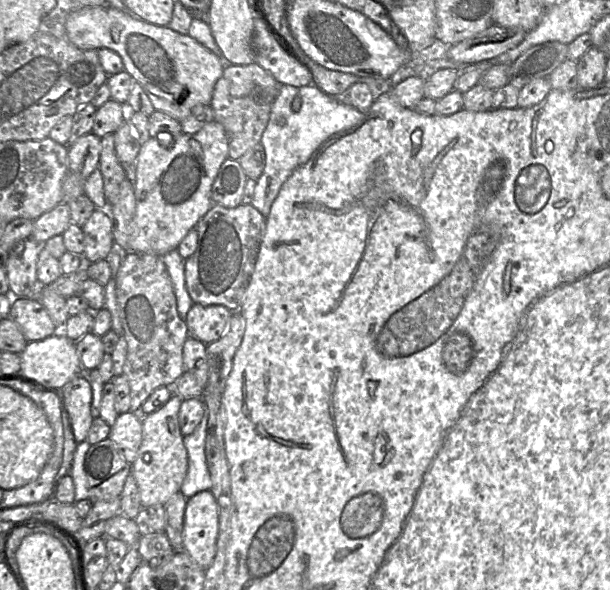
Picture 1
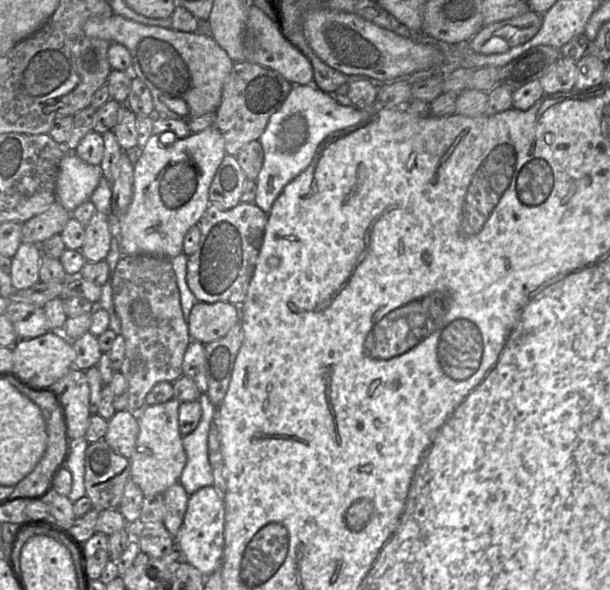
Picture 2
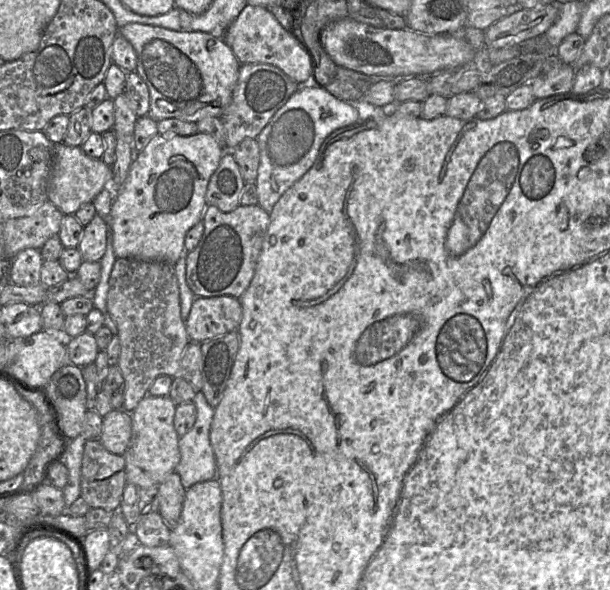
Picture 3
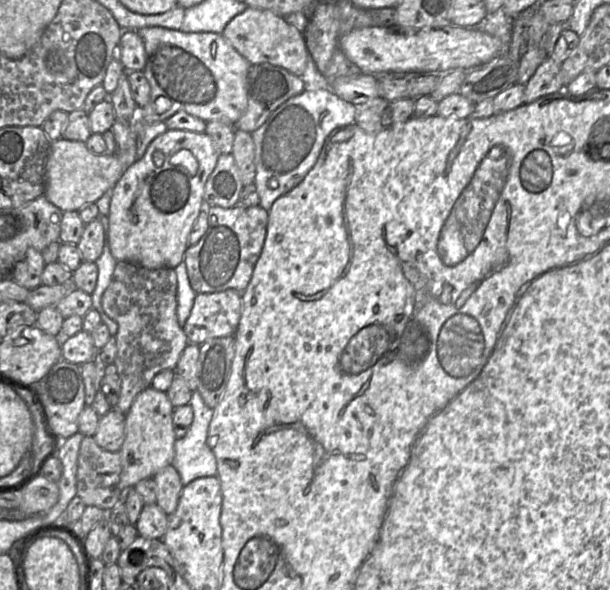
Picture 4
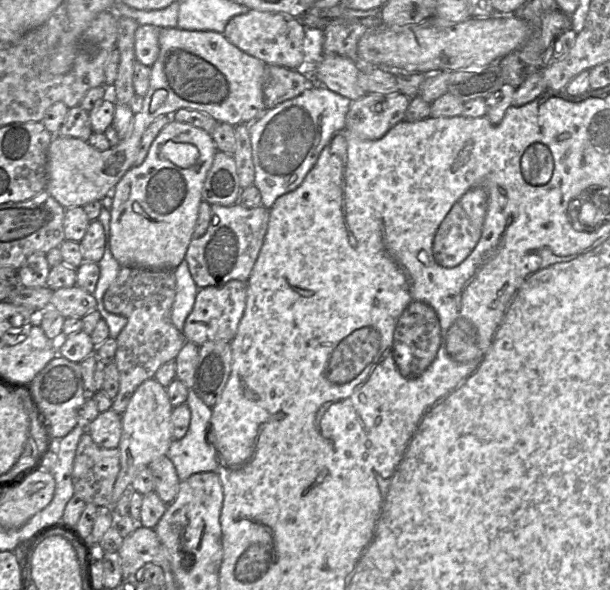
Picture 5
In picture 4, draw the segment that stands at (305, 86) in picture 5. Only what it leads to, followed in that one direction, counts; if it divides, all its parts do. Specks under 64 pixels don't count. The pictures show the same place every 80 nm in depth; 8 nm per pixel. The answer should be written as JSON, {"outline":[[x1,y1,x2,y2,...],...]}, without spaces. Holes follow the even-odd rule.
{"outline":[[270,63,251,65,247,75,247,108,237,122,235,130,252,133,260,128,270,114,291,97,304,91,304,82,300,76]]}

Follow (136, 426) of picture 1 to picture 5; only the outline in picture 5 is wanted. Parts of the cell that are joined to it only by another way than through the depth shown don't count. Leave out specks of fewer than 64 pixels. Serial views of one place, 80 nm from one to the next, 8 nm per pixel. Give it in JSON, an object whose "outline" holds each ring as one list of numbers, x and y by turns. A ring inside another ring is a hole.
{"outline":[[109,409,100,412,89,430,94,443,103,448,117,448,122,436,122,415]]}

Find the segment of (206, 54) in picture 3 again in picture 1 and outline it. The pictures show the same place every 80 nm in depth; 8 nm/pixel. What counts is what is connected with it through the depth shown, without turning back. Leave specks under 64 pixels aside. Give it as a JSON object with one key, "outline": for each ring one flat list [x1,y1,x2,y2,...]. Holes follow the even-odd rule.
{"outline":[[110,5,85,7,71,13,65,23,69,40,83,50,108,48,120,55,124,70,140,84,156,111,182,121,197,105,209,105,216,82,226,64,188,34,158,26]]}

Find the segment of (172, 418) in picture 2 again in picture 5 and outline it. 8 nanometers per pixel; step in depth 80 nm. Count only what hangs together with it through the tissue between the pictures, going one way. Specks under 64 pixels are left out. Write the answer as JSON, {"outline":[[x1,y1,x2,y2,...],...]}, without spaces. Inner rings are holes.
{"outline":[[156,379,145,380,135,390,125,411,122,414,122,436,118,449,120,451,120,472,114,484,112,505,122,494,131,490,131,483,136,474,148,467,157,458,167,455,172,437,172,410,167,388]]}

